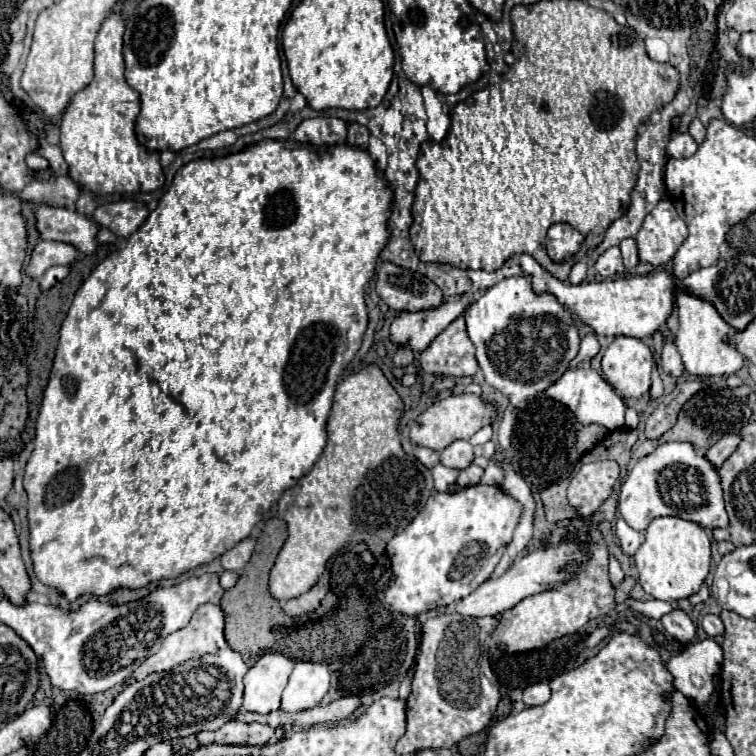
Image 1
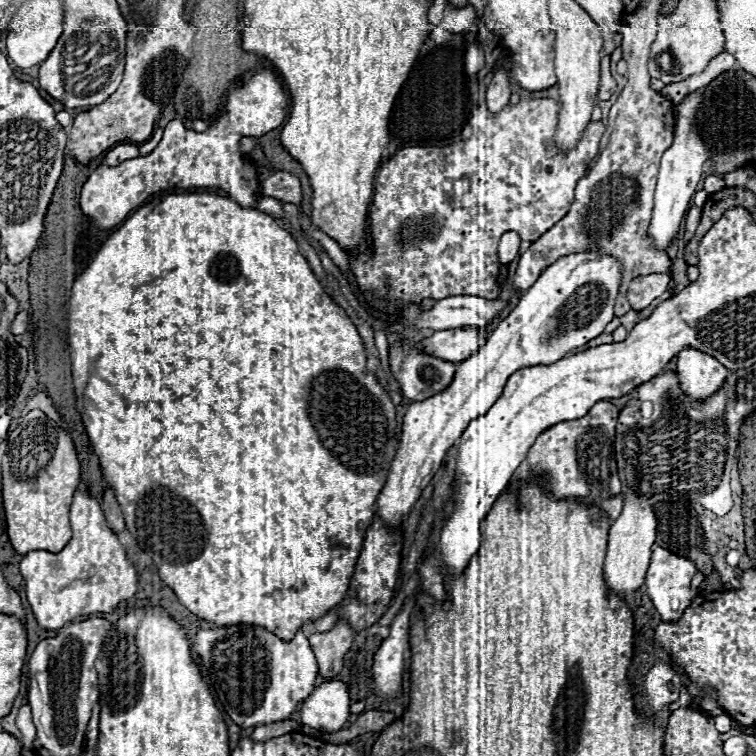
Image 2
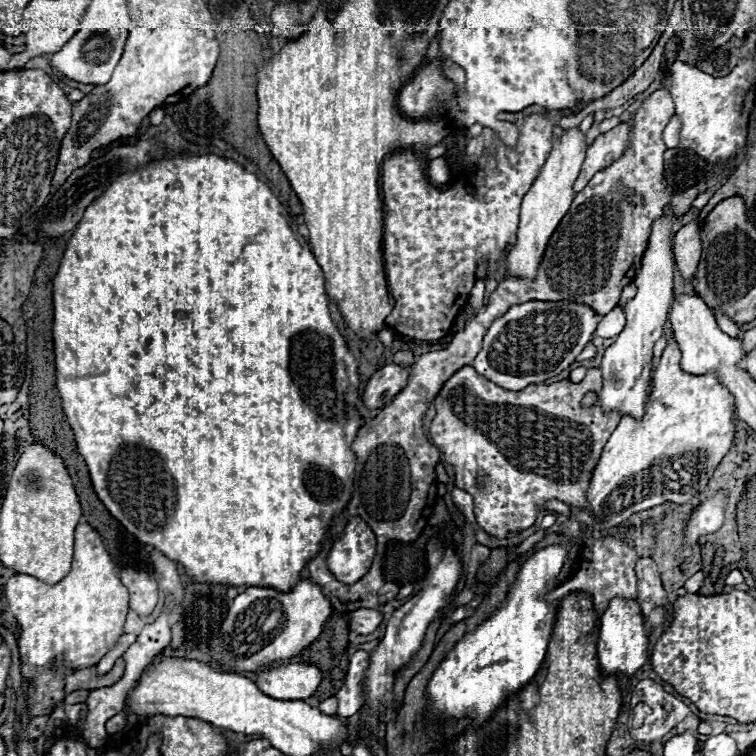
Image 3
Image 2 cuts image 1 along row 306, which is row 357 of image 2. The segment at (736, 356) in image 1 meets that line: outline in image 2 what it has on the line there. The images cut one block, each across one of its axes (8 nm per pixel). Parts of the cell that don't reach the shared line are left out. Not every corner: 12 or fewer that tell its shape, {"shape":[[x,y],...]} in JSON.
{"shape":[[696,348],[678,354],[682,390],[696,400],[728,376],[714,356]]}

